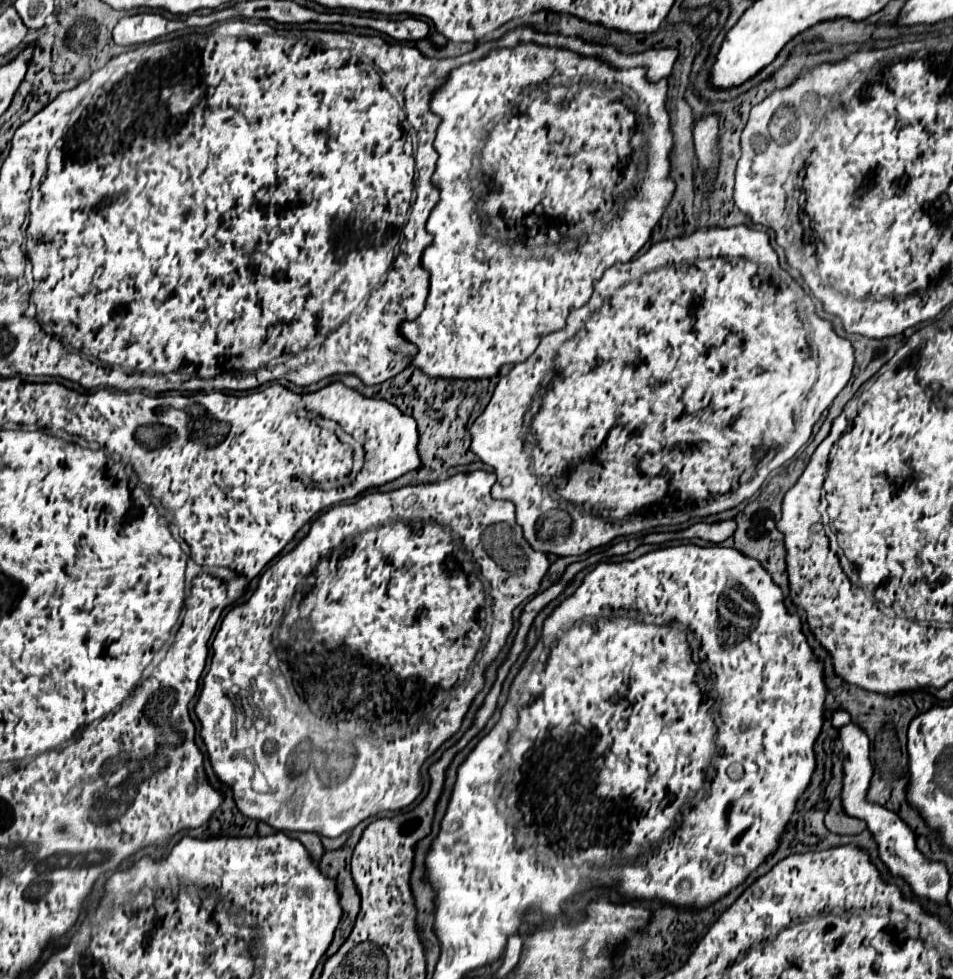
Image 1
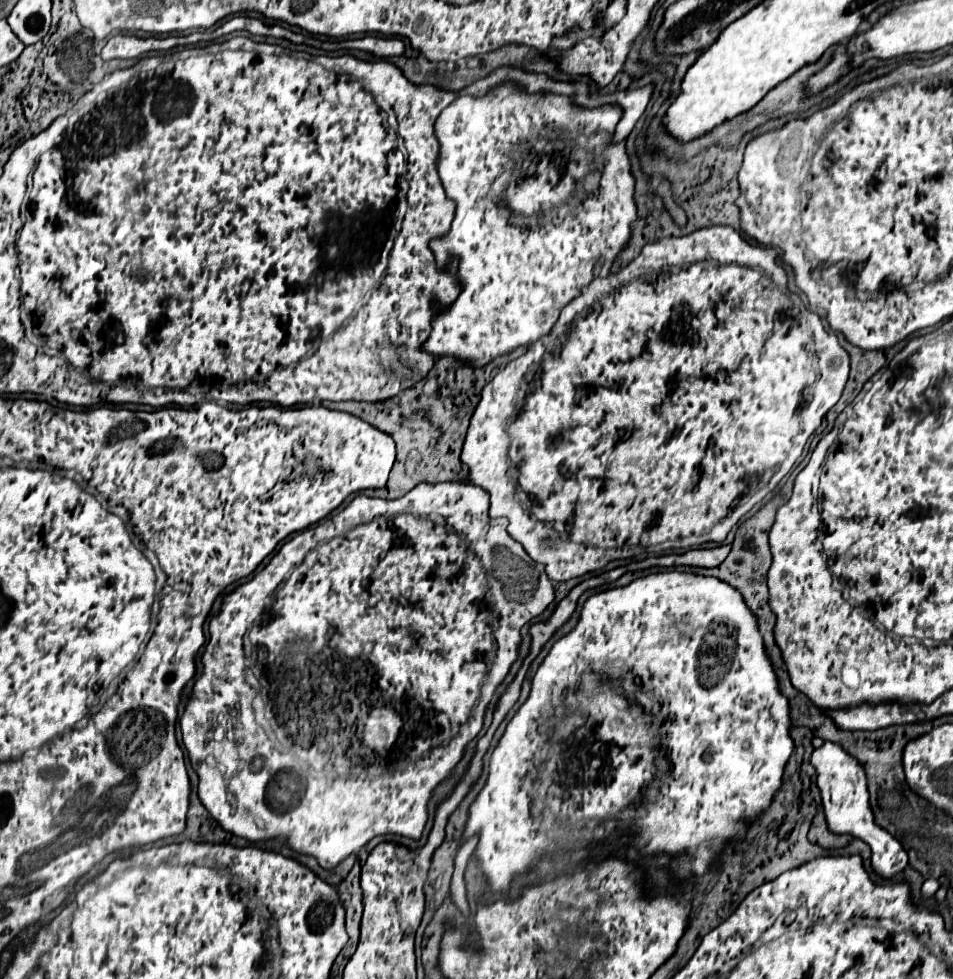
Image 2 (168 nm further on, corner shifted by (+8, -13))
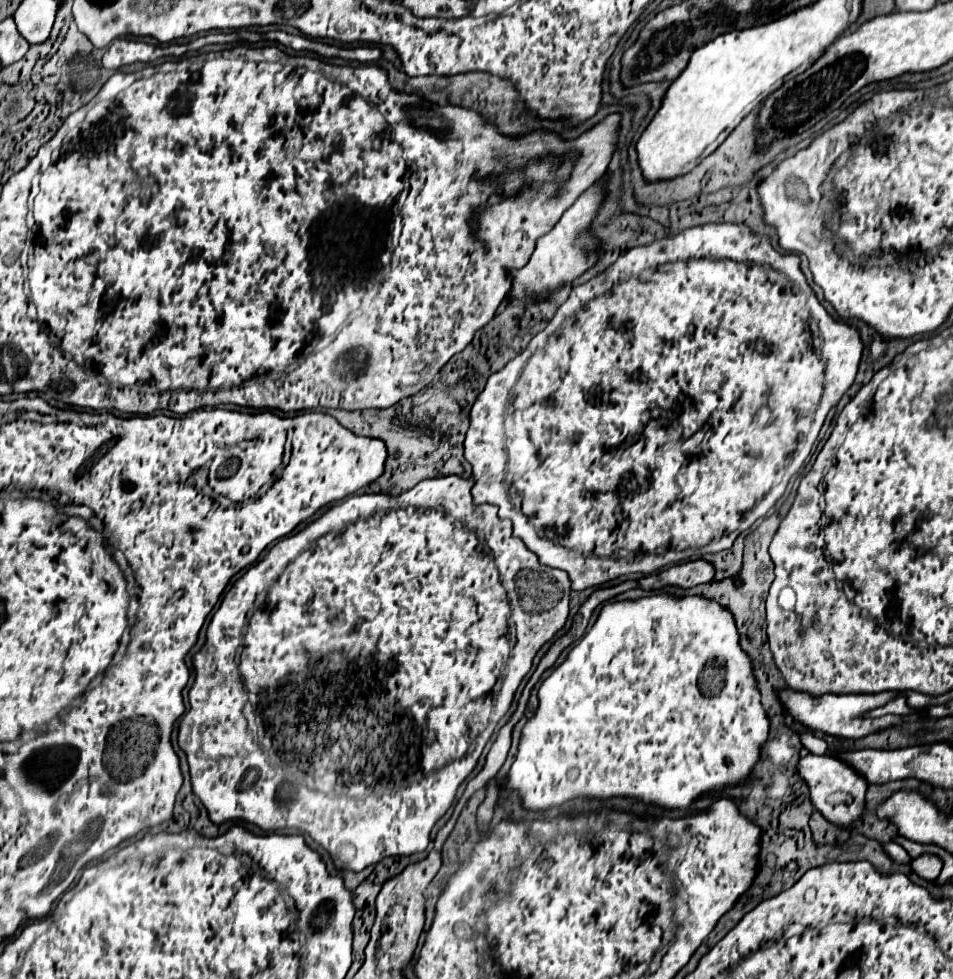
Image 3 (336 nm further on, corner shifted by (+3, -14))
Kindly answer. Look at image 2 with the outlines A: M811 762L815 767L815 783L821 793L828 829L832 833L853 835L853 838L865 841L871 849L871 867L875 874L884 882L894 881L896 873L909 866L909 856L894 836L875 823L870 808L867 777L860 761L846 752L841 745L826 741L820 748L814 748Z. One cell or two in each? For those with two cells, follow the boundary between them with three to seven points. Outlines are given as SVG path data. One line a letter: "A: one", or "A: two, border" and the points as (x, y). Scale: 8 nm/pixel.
A: one

